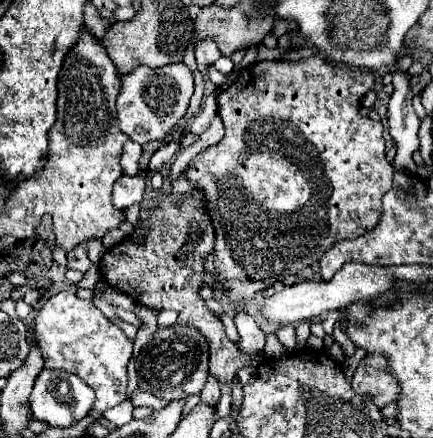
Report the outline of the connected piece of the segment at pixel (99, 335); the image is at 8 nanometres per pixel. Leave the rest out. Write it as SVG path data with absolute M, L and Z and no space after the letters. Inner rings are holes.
M73 292L51 296L33 318L33 340L41 350L45 368L73 372L95 390L93 410L105 412L127 398L127 362L133 340L113 326L93 302L81 300Z

